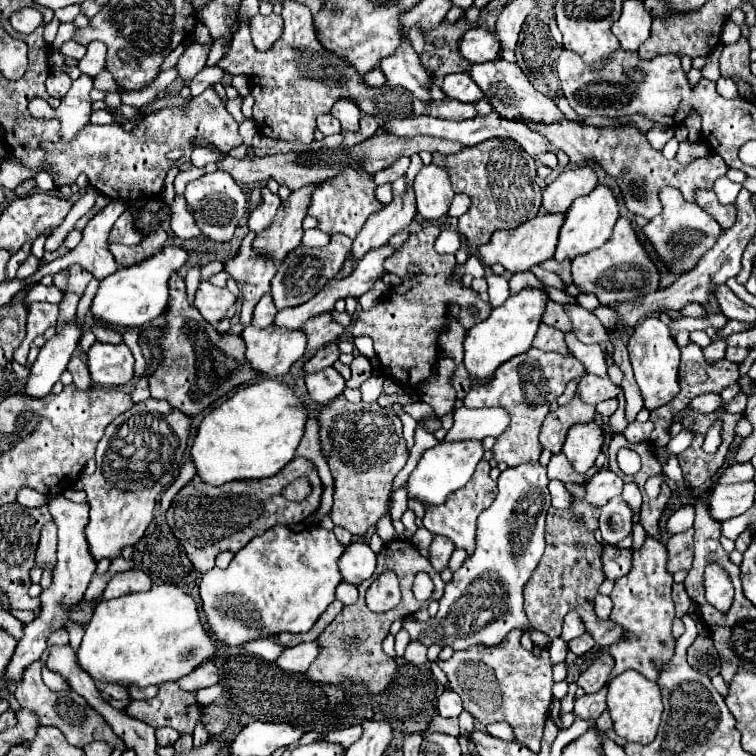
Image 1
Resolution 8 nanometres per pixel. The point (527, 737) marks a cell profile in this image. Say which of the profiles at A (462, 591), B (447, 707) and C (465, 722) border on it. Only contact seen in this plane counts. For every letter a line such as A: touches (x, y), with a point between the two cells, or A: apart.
A: touches (491, 645)
B: touches (460, 698)
C: touches (470, 714)

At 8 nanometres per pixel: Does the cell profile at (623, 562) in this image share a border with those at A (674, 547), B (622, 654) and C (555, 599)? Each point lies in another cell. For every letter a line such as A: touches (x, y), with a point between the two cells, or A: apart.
A: apart
B: touches (630, 567)
C: touches (601, 563)

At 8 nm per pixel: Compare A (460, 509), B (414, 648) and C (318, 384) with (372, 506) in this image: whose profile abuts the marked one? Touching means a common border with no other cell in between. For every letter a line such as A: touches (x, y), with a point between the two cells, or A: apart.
A: apart
B: apart
C: touches (332, 399)

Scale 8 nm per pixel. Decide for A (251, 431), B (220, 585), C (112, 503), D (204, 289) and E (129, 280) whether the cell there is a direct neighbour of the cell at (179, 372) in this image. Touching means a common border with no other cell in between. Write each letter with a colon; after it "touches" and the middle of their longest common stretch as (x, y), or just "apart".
A: touches (249, 384)
B: apart
C: touches (172, 406)
D: touches (202, 316)
E: touches (169, 291)

